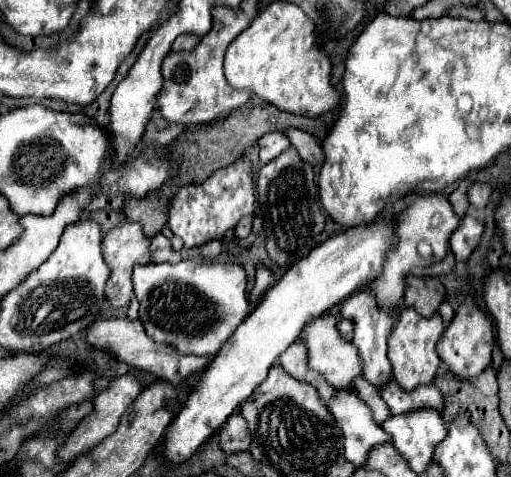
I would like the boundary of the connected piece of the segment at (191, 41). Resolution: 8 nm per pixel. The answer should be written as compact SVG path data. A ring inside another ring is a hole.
M180 35L180 37L174 41L172 49L174 49L174 51L190 51L190 49L196 47L198 41L200 41L200 39L194 37L194 35Z

